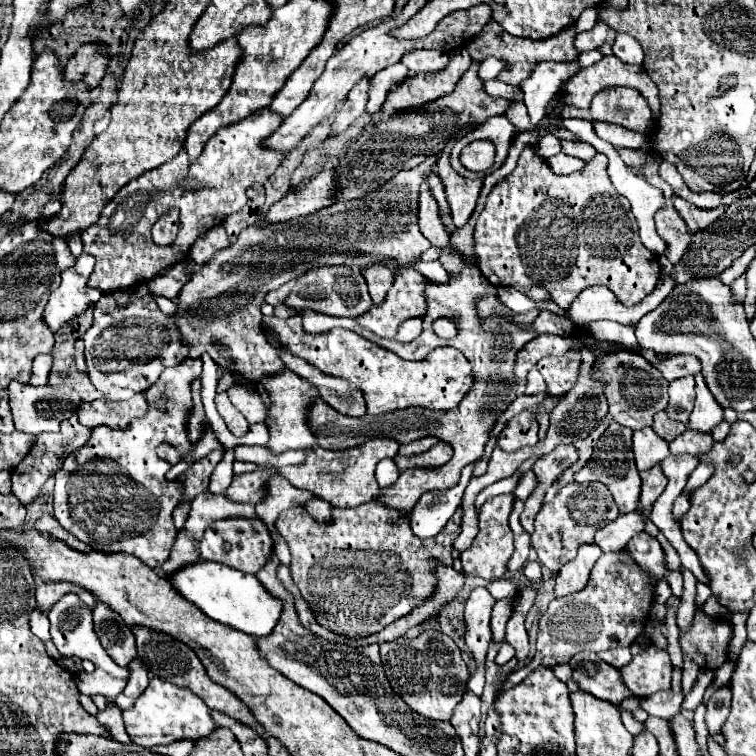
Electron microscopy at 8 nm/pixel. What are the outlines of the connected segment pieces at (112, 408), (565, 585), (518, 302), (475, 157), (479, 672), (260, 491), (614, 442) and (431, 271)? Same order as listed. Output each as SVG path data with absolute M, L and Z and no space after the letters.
M135 394L131 400L125 402L112 402L108 398L83 402L77 418L87 428L97 426L109 426L109 428L125 428L131 418L143 416L147 412L147 402L143 400L143 394Z
M585 544L581 546L579 554L575 560L569 560L557 574L557 586L555 586L555 596L567 596L573 592L579 592L587 582L591 568L595 560L601 556L601 550L597 544Z
M498 286L498 296L504 305L515 313L526 313L532 309L548 310L556 315L569 318L567 310L560 308L554 302L535 302L511 287Z
M477 140L461 150L461 164L469 170L487 170L493 164L495 146L489 140Z
M475 588L465 602L465 644L475 658L477 670L471 674L467 686L471 692L481 696L485 686L485 658L491 640L491 610L495 606L495 598L487 588Z
M255 470L251 474L235 474L231 486L227 488L225 496L233 502L247 502L257 506L265 496L265 482L271 474L267 470Z
M603 436L601 440L597 442L595 450L593 450L593 456L591 460L579 470L575 472L575 480L577 482L591 482L591 480L597 480L601 484L605 484L609 488L609 492L613 494L617 506L619 506L619 512L625 514L625 512L633 512L639 508L639 494L641 494L641 478L639 478L639 470L635 468L635 462L633 462L633 450L627 448L625 450L625 442L617 436L611 436L609 442L603 442Z
M438 260L426 263L419 262L419 264L415 266L415 268L417 268L417 270L419 270L419 272L423 274L423 276L428 278L429 280L432 280L433 282L443 283L449 279L446 270Z

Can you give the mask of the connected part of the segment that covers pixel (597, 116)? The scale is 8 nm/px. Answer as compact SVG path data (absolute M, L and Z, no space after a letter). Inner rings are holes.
M605 88L591 100L589 110L565 106L563 118L583 118L589 122L611 122L633 132L647 134L653 128L651 110L637 90L631 88Z

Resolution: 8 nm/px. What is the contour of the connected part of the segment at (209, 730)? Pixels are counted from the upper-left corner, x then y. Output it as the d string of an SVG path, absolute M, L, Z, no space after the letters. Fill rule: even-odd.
M161 678L151 680L149 688L141 694L135 706L123 712L123 718L131 742L145 748L153 748L157 744L171 744L177 740L199 740L211 736L217 730L217 724L209 714L209 706L197 694Z

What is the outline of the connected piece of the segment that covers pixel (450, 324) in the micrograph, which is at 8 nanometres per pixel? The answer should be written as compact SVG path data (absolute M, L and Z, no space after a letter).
M441 318L433 323L434 332L441 338L449 340L449 338L455 338L457 336L458 329L456 328L453 320L449 318Z

